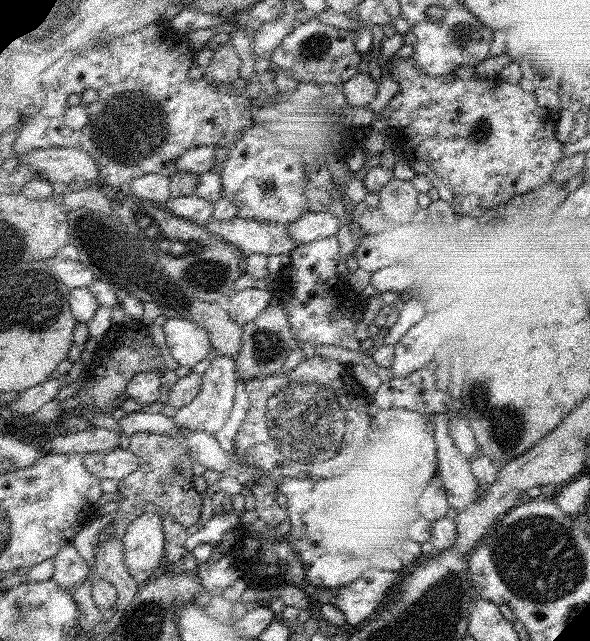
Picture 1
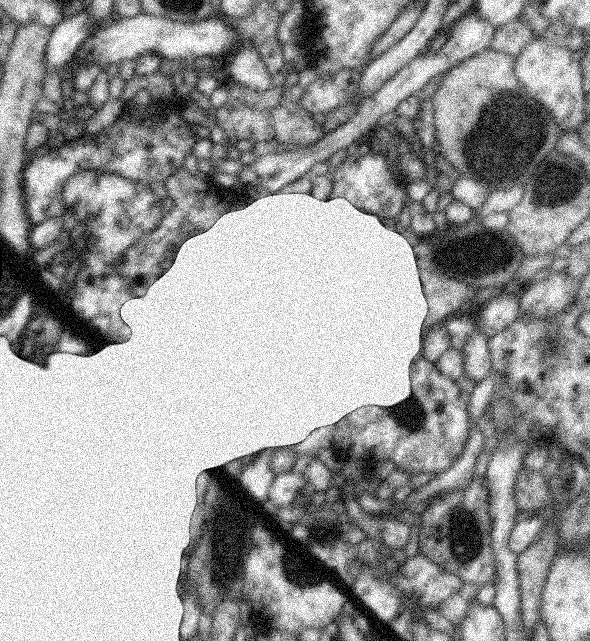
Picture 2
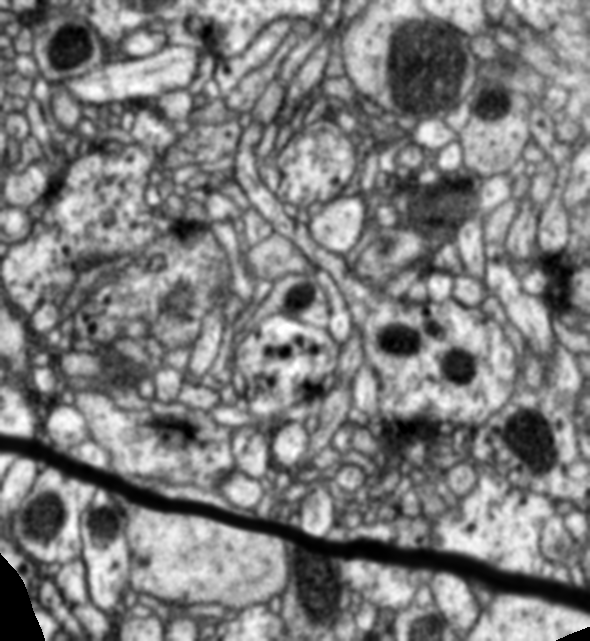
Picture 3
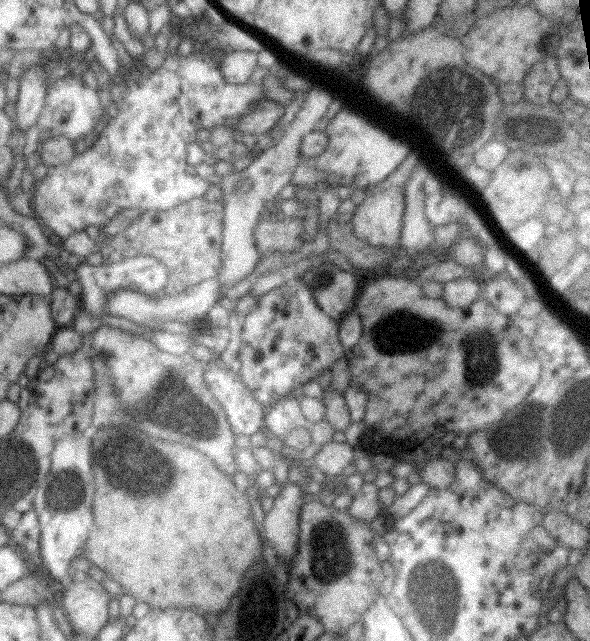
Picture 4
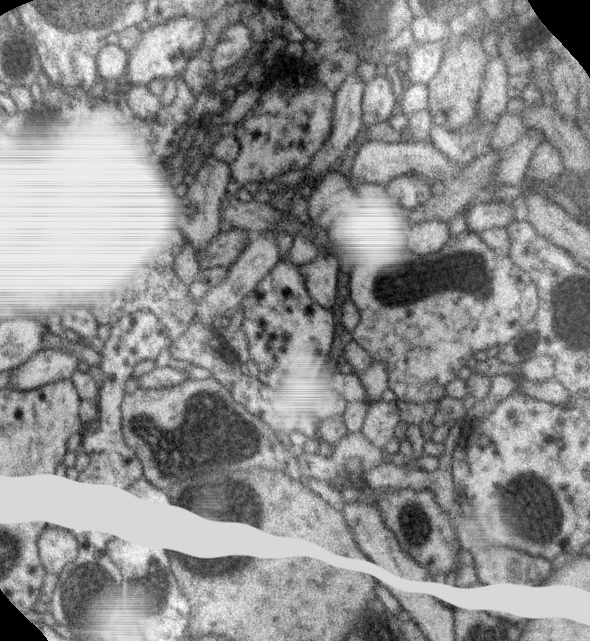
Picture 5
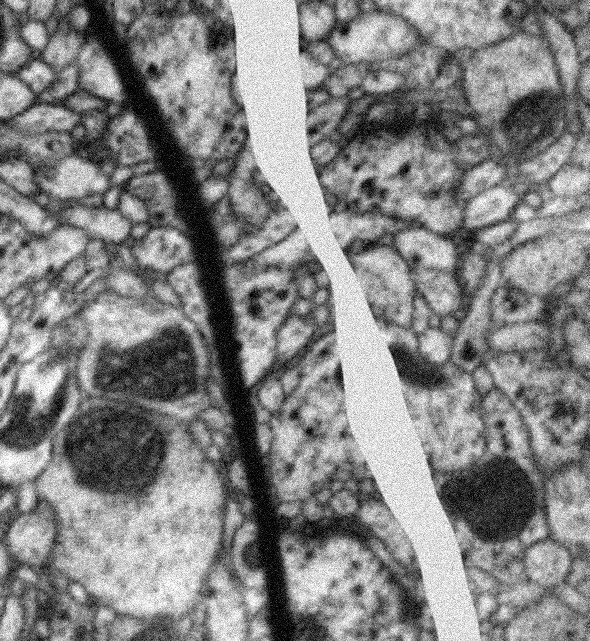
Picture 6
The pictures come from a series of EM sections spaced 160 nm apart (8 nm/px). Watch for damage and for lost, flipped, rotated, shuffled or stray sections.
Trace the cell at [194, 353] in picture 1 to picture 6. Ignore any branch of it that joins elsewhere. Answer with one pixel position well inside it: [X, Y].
[384, 288]

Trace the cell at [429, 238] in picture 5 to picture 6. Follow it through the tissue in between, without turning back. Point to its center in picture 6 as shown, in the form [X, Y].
[435, 346]

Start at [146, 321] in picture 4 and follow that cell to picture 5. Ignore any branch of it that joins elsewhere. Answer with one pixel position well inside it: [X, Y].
[255, 263]

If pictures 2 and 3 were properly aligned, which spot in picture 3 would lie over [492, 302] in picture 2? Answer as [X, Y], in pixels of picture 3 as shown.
[475, 230]

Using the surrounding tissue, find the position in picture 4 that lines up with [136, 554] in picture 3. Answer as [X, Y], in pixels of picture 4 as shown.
[89, 527]

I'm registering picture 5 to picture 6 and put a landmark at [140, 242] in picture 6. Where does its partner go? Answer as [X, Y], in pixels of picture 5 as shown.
[120, 343]

